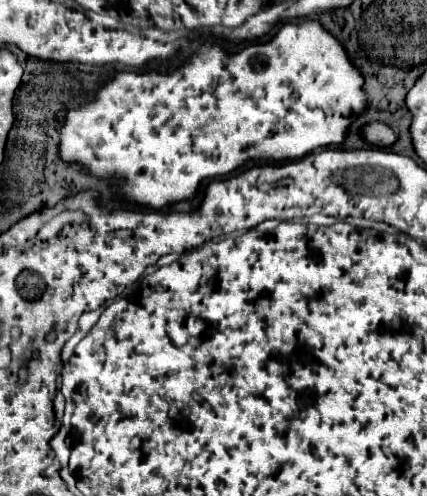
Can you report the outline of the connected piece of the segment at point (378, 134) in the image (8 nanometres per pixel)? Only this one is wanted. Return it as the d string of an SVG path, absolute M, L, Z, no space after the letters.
M372 122L372 124L364 126L362 134L364 134L364 138L366 138L370 144L380 146L380 148L384 148L384 146L390 148L390 146L398 140L396 132L394 132L390 126L382 124L382 122Z

